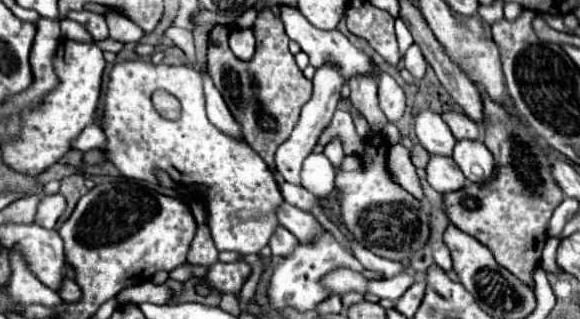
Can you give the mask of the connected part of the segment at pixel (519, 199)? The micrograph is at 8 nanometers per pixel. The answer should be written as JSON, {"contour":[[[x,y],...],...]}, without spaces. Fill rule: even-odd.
{"contour":[[[482,95],[482,101],[486,113],[484,143],[494,155],[494,175],[486,183],[466,185],[442,195],[444,211],[454,227],[486,245],[502,267],[532,287],[532,271],[540,263],[548,221],[564,195],[554,183],[550,163],[536,141],[534,131],[522,119],[506,115],[506,111],[490,97]]]}

